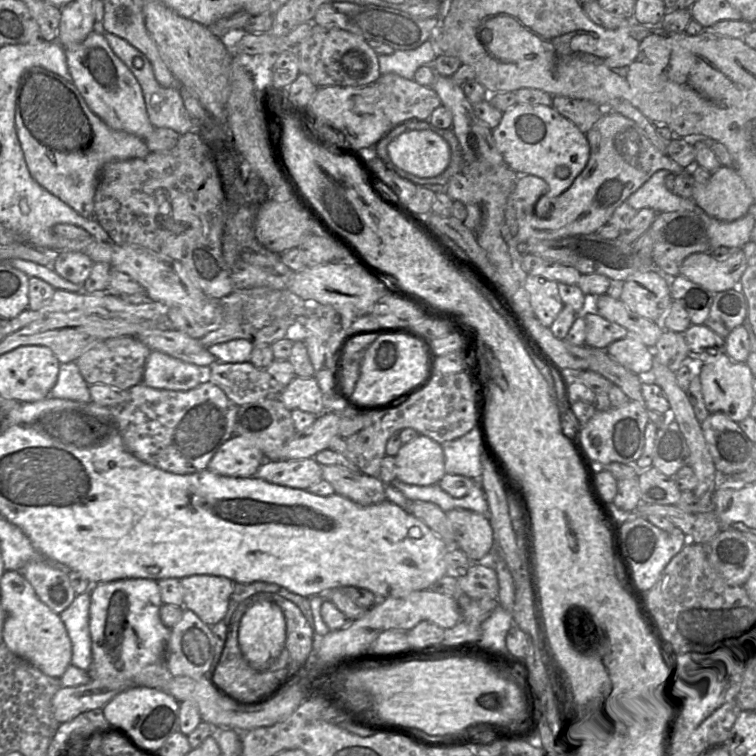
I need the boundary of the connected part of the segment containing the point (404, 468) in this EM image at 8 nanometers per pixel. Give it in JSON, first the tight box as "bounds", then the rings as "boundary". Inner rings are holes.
{"bounds":[395,435,446,486],"boundary":[[[419,435],[416,439],[401,446],[395,456],[396,480],[410,485],[429,486],[438,484],[446,474],[441,444]]]}

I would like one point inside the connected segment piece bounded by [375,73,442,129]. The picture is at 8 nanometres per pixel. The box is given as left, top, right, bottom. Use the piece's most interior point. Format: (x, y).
(404, 100)

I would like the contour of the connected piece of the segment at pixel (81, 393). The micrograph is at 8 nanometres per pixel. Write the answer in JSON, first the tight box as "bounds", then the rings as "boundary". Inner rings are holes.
{"bounds":[50,362,91,402],"boundary":[[[76,362],[60,364],[58,378],[50,391],[50,397],[91,402],[89,384],[81,375]]]}

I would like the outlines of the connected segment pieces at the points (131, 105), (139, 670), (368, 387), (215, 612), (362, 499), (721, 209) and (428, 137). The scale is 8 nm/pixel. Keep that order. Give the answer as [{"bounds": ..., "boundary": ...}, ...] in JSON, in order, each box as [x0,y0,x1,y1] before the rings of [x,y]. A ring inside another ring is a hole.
[{"bounds":[65,29,154,138],"boundary":[[[96,29],[77,46],[65,50],[68,70],[72,83],[83,96],[88,107],[110,128],[145,138],[154,129],[149,120],[141,87],[115,55],[103,33]]]},{"bounds":[90,579,173,687],"boundary":[[[120,579],[90,587],[90,679],[129,679],[135,685],[163,687],[173,676],[166,665],[165,649],[170,629],[161,621],[158,582],[152,579]]]},{"bounds":[352,334,427,408],"boundary":[[[401,334],[378,336],[362,361],[352,403],[360,408],[388,404],[415,389],[423,381],[426,369],[427,355],[422,342]]]},{"bounds":[180,575,234,626],"boundary":[[[192,575],[180,579],[180,584],[183,590],[184,608],[194,612],[201,621],[209,626],[224,619],[233,593],[234,582],[223,576]]]},{"bounds":[322,466,385,506],"boundary":[[[322,466],[322,478],[328,481],[335,493],[361,506],[385,501],[385,484],[378,478],[362,472],[352,472],[342,466]]]},{"bounds":[692,166,755,222],"boundary":[[[727,166],[713,172],[707,182],[695,182],[692,199],[708,216],[724,222],[745,216],[755,202],[736,169]]]},{"bounds":[387,130,451,178],"boundary":[[[431,130],[403,132],[390,141],[387,150],[398,169],[419,178],[440,175],[451,160],[449,144]]]}]

